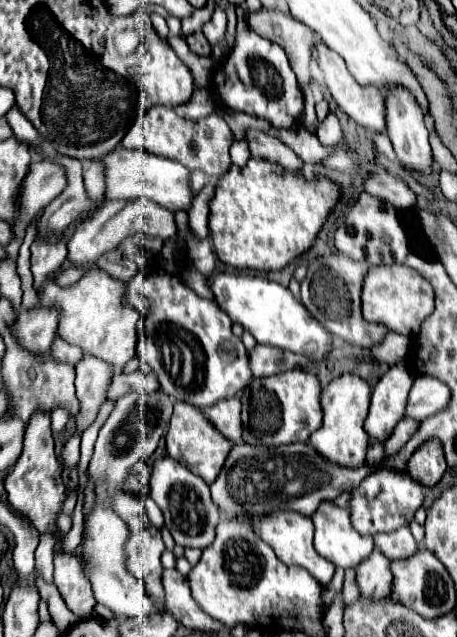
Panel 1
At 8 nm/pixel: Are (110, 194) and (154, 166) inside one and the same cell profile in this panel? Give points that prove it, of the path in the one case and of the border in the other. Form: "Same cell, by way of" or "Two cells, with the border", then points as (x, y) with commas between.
Same cell, by way of (144, 167)

